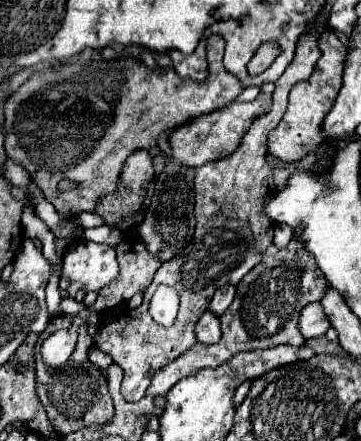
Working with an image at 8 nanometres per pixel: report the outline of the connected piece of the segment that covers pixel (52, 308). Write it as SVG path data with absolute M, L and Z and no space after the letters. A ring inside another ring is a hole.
M62 259L58 262L57 268L50 281L48 281L48 287L46 287L46 303L48 303L48 313L50 315L60 315L62 309L60 309L60 287L58 287L58 281L60 281L60 273L62 268Z

